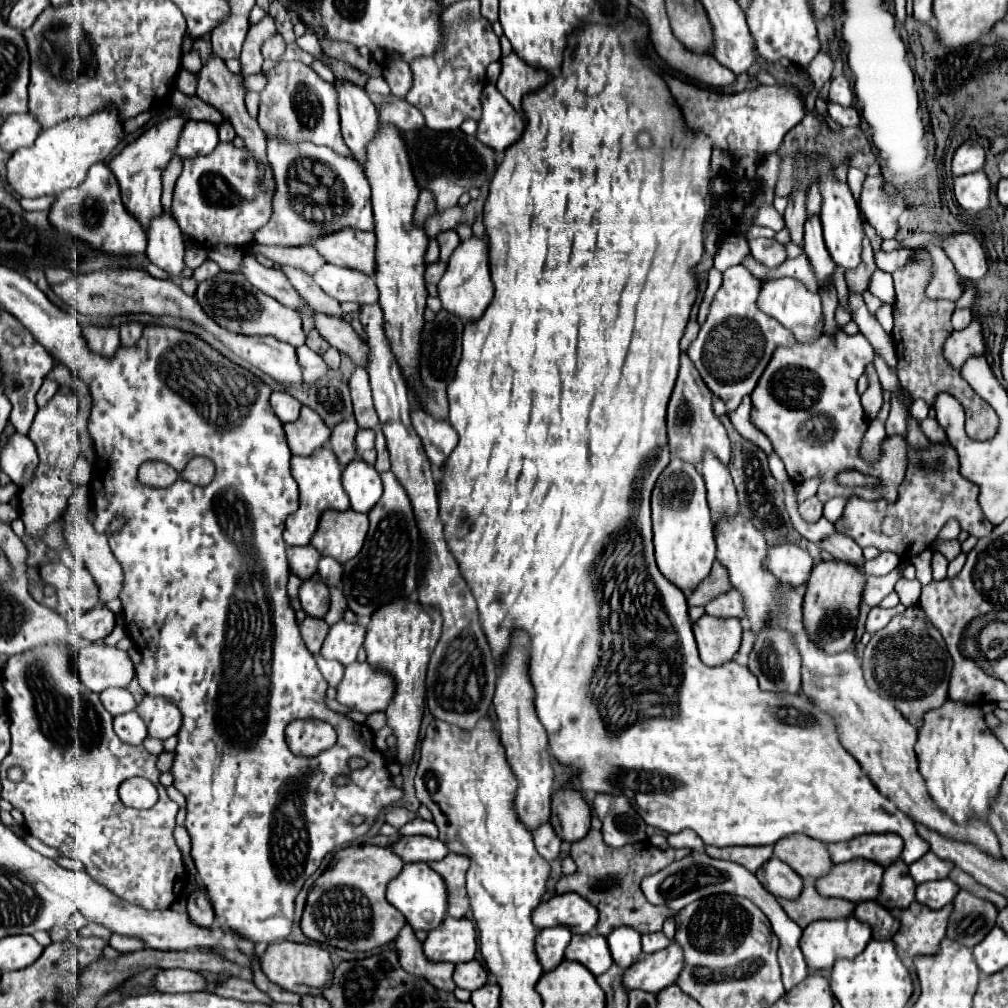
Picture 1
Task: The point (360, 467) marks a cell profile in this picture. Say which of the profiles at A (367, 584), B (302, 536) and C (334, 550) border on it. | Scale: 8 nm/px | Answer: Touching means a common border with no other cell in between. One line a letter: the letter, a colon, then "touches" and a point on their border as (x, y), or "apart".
A: touches (380, 495)
B: touches (344, 489)
C: touches (358, 511)

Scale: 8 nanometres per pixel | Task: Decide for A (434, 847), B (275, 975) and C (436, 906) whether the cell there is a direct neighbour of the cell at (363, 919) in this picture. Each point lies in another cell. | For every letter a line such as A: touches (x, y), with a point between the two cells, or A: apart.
A: touches (396, 854)
B: touches (320, 944)
C: touches (388, 900)

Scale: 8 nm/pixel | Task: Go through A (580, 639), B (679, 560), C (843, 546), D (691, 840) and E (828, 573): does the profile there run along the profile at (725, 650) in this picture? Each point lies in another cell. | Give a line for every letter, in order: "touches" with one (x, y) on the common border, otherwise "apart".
A: touches (698, 652)
B: apart
C: apart
D: apart
E: apart

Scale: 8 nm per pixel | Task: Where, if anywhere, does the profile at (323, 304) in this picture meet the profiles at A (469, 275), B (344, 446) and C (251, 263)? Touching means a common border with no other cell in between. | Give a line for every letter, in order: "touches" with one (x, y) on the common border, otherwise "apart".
A: apart
B: apart
C: touches (289, 281)

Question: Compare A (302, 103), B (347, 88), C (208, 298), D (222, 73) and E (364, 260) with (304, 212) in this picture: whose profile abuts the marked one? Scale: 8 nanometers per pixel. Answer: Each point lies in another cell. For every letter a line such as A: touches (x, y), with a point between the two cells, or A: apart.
A: touches (313, 143)
B: touches (357, 161)
C: apart
D: touches (270, 165)
E: touches (339, 230)

